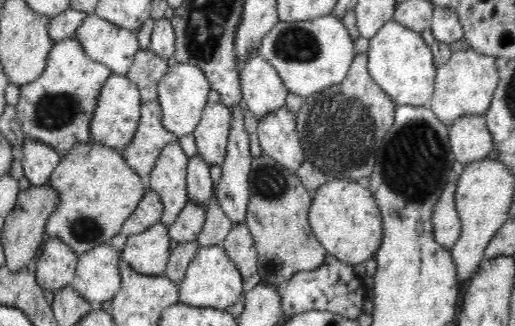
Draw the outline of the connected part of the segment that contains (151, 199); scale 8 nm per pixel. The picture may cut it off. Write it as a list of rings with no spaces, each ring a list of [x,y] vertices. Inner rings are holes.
[[[147,188],[136,209],[124,221],[121,232],[131,236],[146,231],[151,225],[160,222],[162,210],[163,203],[160,197]]]

